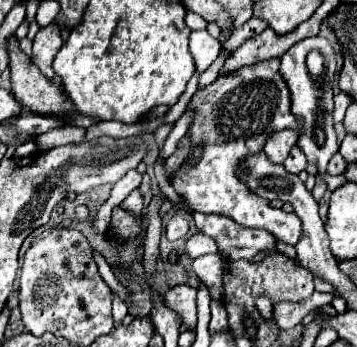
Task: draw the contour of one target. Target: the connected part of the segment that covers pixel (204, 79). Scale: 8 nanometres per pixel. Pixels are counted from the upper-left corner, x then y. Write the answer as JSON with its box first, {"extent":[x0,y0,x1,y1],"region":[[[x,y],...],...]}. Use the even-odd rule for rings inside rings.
{"extent":[197,55,227,89],"region":[[[219,55],[217,57],[217,61],[199,77],[199,85],[197,85],[197,89],[203,89],[203,87],[207,87],[211,81],[215,81],[217,79],[217,75],[219,75],[219,69],[221,69],[221,65],[223,65],[223,61],[225,61],[227,57],[223,57],[223,55]]]}

